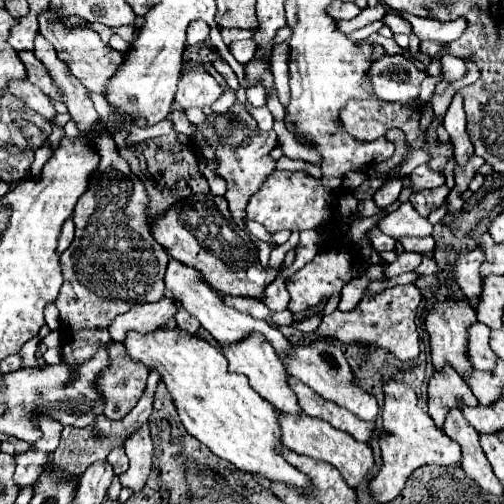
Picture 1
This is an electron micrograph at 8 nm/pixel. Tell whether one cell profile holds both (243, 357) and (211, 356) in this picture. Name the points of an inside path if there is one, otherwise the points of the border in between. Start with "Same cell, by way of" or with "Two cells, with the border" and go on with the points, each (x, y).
Two cells, with the border (221, 347), (223, 355), (229, 362), (230, 370), (247, 377), (252, 390), (259, 393), (263, 399), (266, 399), (280, 412)

